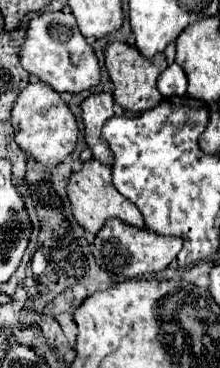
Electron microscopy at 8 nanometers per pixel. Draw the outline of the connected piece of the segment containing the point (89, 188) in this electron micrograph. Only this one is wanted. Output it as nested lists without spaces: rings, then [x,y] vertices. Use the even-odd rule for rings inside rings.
[[[96,159],[86,161],[80,171],[72,173],[72,177],[68,181],[68,199],[70,199],[70,209],[72,209],[74,219],[90,233],[98,233],[98,229],[102,227],[102,223],[108,217],[120,217],[128,225],[144,227],[144,219],[142,219],[142,213],[138,211],[138,207],[114,189],[112,179],[110,179],[110,167]]]

